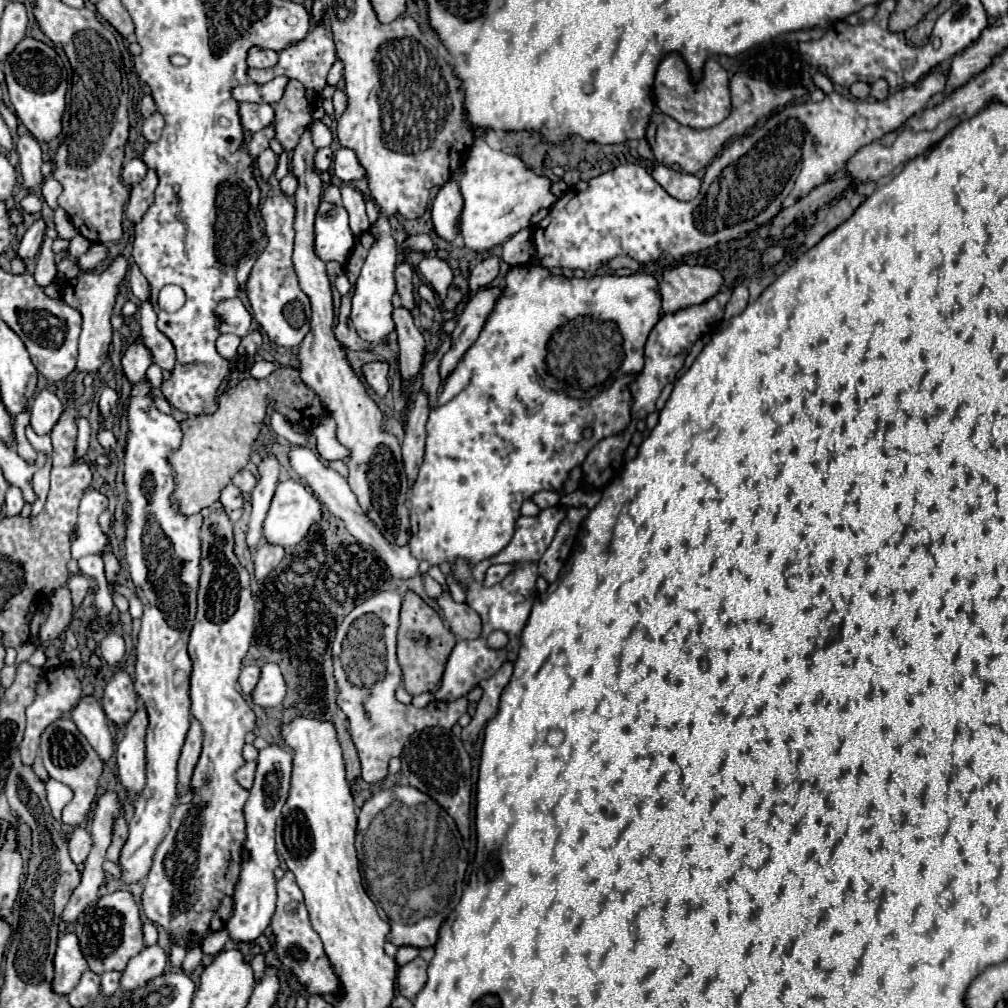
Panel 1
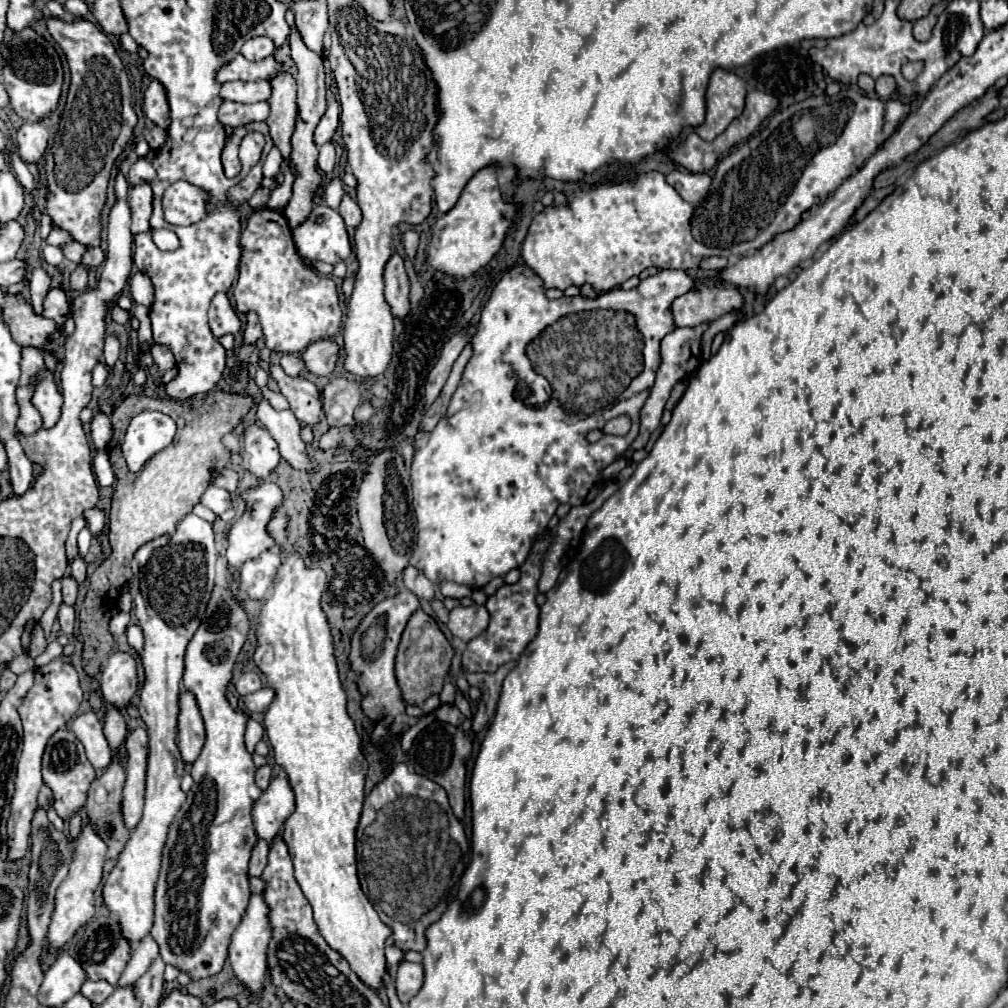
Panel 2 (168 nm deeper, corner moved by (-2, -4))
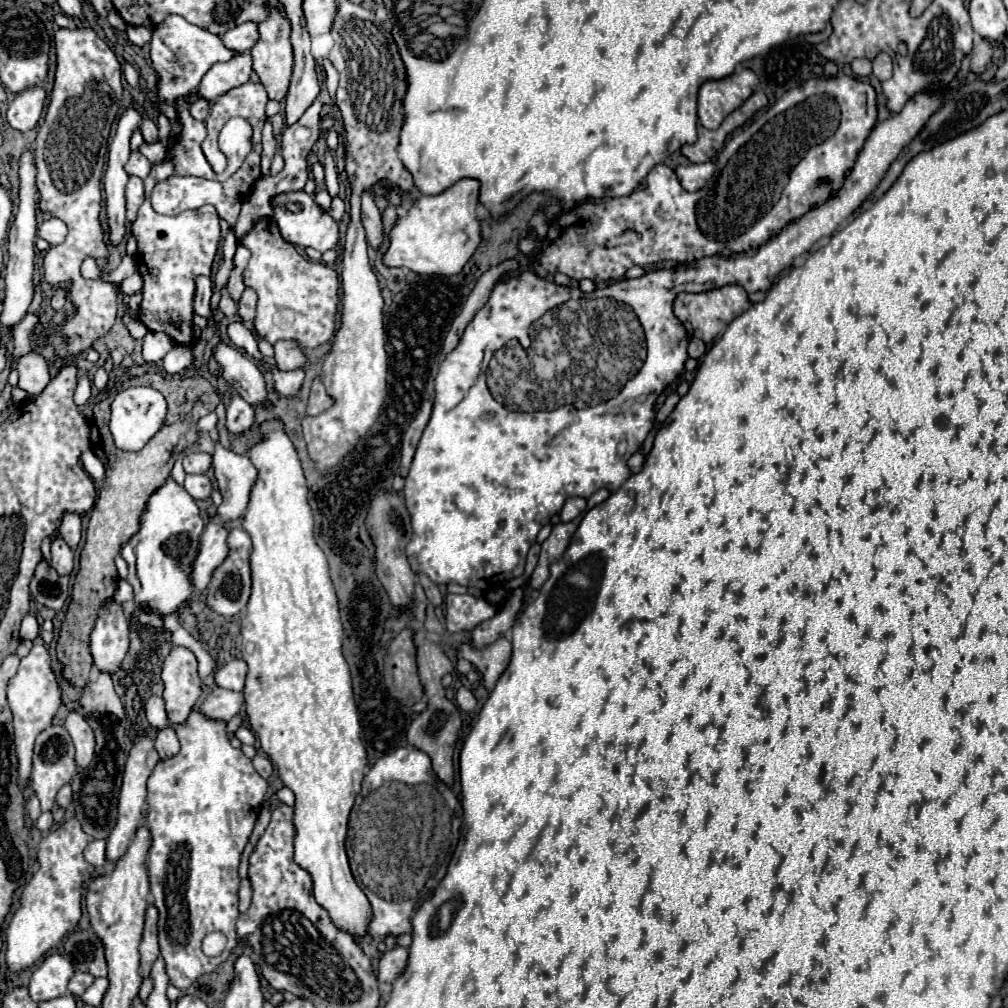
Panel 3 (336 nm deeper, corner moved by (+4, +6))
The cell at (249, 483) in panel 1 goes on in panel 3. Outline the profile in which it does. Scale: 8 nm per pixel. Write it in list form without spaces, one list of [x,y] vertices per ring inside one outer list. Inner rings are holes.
[[[192,452],[184,456],[184,470],[190,474],[204,474],[212,464],[212,456],[204,452]]]

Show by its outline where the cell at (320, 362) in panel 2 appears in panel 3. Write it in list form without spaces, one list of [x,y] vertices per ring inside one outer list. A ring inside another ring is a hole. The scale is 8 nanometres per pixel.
[[[280,340],[274,344],[274,360],[276,360],[276,368],[286,372],[286,370],[300,368],[306,362],[306,356],[296,342]]]

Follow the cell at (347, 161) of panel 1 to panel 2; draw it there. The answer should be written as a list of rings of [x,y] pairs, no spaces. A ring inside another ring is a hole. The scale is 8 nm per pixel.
[[[334,178],[332,182],[326,184],[326,190],[324,190],[324,202],[330,206],[330,208],[338,208],[344,194],[338,194],[338,178]]]

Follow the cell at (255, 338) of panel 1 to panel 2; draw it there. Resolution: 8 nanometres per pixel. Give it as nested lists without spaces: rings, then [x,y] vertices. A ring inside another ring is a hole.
[[[254,312],[248,314],[248,322],[246,322],[246,328],[244,328],[244,344],[246,346],[252,346],[256,344],[256,340],[262,338],[262,328],[260,328],[260,322],[258,322],[258,316]]]

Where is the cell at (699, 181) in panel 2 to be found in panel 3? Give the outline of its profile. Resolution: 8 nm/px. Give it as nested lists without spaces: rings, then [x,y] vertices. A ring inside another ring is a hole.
[[[704,162],[704,164],[690,164],[690,166],[680,166],[676,170],[676,176],[680,180],[680,184],[688,190],[688,192],[696,192],[700,188],[704,188],[704,184],[712,178],[716,170],[714,162]]]

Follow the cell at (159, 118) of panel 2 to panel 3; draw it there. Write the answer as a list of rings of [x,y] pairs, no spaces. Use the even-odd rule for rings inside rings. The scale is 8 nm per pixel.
[[[166,16],[160,24],[154,26],[154,36],[150,40],[150,58],[152,64],[156,68],[158,74],[158,92],[160,92],[160,102],[158,102],[158,110],[162,114],[166,114],[170,120],[176,116],[174,108],[164,104],[170,102],[178,96],[186,96],[190,92],[194,92],[204,76],[204,72],[216,64],[216,62],[226,62],[232,56],[236,56],[236,52],[228,50],[222,40],[216,34],[210,34],[190,22],[186,22],[182,16]]]

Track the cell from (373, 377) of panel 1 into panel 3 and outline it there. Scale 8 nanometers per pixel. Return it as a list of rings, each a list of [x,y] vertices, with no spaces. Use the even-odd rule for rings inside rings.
[[[316,378],[314,384],[312,384],[312,390],[310,390],[310,398],[308,398],[306,414],[308,414],[308,416],[318,416],[320,412],[328,410],[330,406],[332,406],[332,398],[326,394],[324,384],[320,382],[320,378]]]

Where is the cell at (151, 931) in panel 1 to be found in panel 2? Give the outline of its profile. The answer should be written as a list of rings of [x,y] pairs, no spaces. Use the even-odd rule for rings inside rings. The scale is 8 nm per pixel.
[[[148,934],[146,938],[142,938],[142,942],[138,942],[138,946],[132,952],[132,958],[118,982],[118,986],[126,986],[126,984],[134,984],[148,968],[150,962],[154,962],[154,958],[158,956],[158,944],[154,942],[154,938]]]

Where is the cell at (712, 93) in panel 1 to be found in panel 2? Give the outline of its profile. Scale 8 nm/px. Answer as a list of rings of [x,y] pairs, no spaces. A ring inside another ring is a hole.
[[[716,68],[712,72],[712,88],[706,92],[706,120],[690,130],[702,140],[714,140],[728,124],[742,114],[746,84],[734,72]]]

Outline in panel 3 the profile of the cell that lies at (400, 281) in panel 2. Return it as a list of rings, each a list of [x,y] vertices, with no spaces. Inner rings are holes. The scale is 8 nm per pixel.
[[[362,192],[362,210],[360,210],[360,220],[366,230],[366,238],[372,244],[372,248],[378,248],[382,244],[382,218],[380,210],[374,202],[372,192]]]

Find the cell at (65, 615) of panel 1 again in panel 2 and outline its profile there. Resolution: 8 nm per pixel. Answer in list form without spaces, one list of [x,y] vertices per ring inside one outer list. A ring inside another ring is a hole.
[[[64,576],[64,578],[62,578],[62,596],[64,596],[64,604],[74,606],[74,602],[76,602],[76,590],[78,590],[78,584],[74,582],[74,578],[72,578],[72,576]]]

